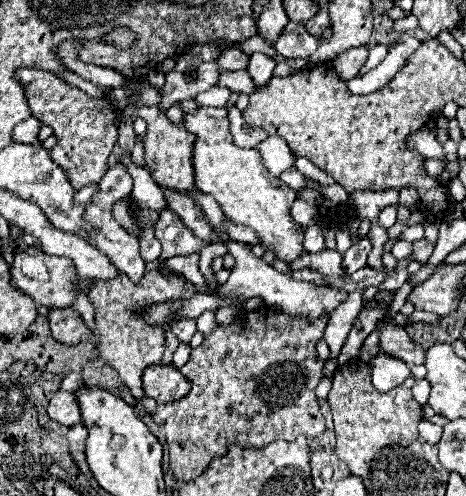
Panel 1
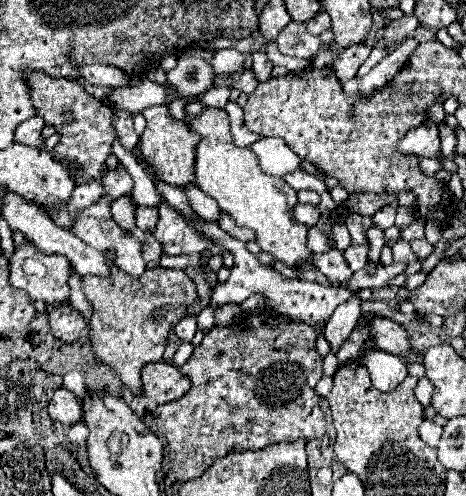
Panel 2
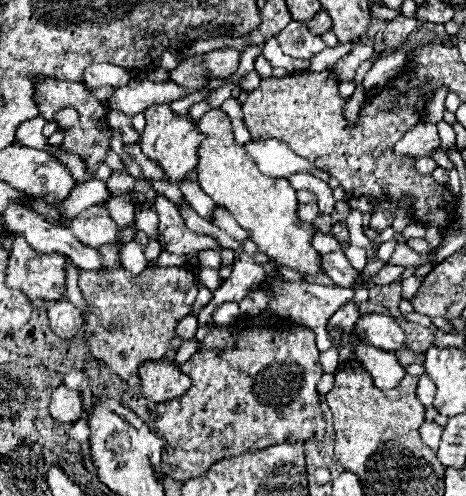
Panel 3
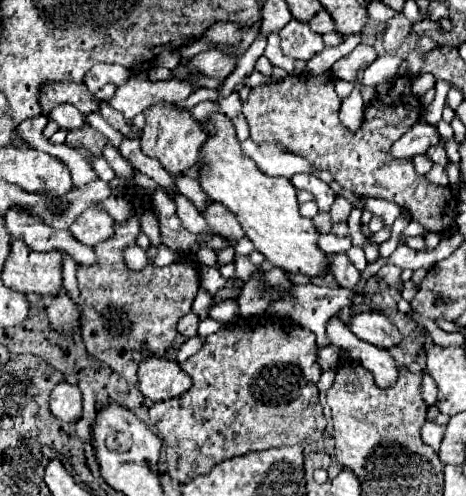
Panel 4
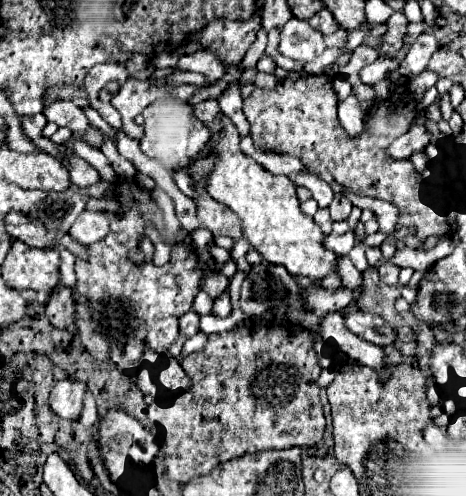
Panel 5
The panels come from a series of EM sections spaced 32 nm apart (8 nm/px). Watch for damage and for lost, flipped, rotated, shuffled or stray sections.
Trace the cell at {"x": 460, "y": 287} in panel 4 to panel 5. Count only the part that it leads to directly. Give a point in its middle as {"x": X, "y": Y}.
{"x": 465, "y": 282}

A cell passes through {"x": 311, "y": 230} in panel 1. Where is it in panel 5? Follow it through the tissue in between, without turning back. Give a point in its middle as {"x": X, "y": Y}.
{"x": 341, "y": 245}

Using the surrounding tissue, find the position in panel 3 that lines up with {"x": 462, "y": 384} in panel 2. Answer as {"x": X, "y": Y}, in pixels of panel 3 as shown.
{"x": 462, "y": 384}

